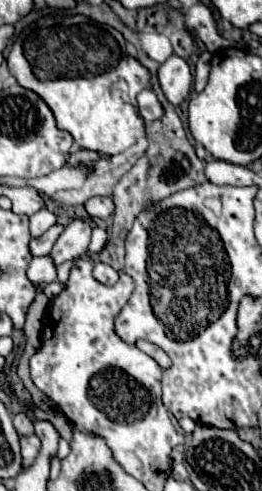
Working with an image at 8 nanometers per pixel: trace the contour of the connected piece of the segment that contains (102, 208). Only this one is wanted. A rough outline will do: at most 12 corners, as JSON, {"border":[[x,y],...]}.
{"border":[[92,197],[84,203],[90,217],[106,219],[114,211],[110,197]]}

